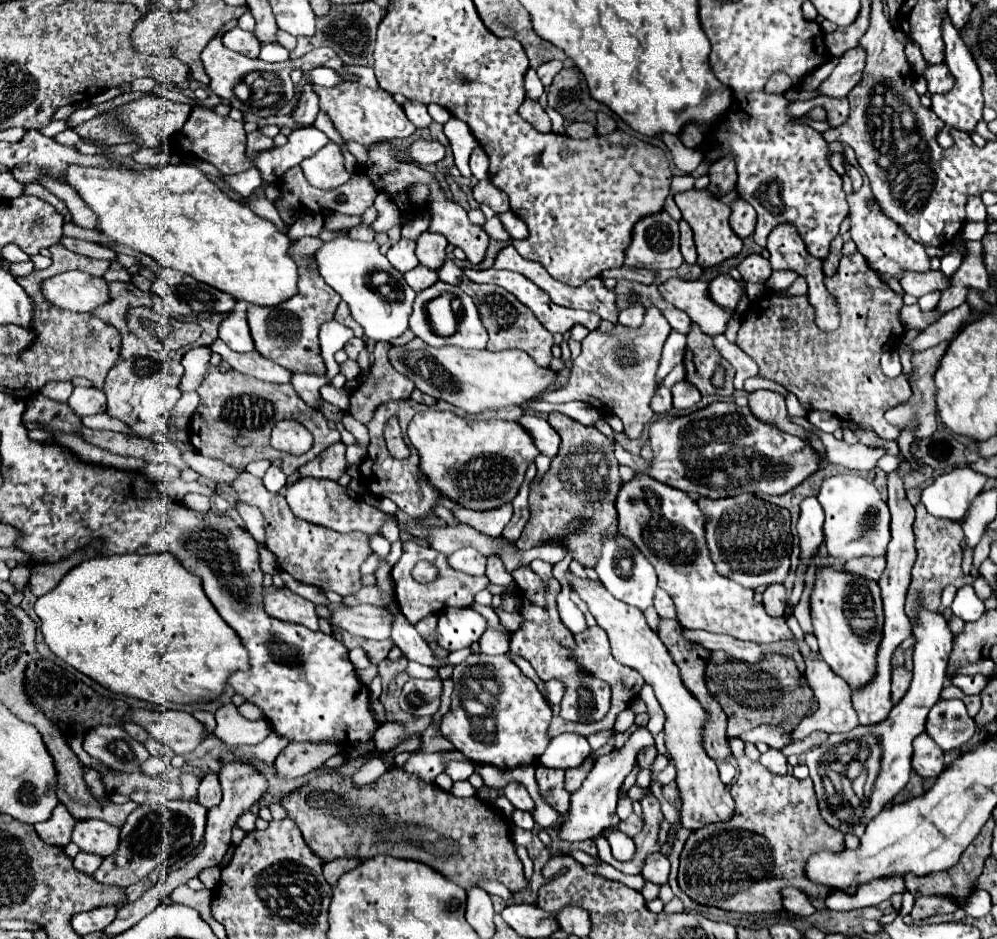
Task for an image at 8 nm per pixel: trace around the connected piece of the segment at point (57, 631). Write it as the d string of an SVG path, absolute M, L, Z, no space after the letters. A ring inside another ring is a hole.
M113 554L89 558L71 568L53 590L39 596L35 612L41 618L45 644L55 656L105 688L151 704L213 700L223 692L231 672L249 668L247 650L205 598L201 578L187 572L181 562L169 554Z

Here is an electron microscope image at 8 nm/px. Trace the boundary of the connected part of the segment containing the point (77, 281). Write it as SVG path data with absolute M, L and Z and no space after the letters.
M73 270L73 272L63 272L57 274L53 278L47 278L41 282L41 294L47 298L47 302L51 302L57 308L69 310L69 312L91 312L93 308L101 306L103 302L109 300L107 294L107 280L105 278L95 278L89 276L87 272L81 270Z

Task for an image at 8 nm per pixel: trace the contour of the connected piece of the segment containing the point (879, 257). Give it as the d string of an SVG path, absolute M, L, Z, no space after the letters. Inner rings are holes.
M843 148L847 160L859 169L863 174L863 185L859 192L853 192L847 196L849 202L849 234L853 238L853 242L857 244L859 252L865 256L867 264L877 270L879 274L887 274L887 276L901 276L903 270L917 270L917 272L927 272L929 270L929 258L925 254L925 246L921 246L919 242L913 242L913 238L909 238L905 234L905 230L901 230L901 226L897 226L897 222L889 220L881 208L877 206L877 200L871 194L869 188L869 179L861 169L855 152L851 148Z

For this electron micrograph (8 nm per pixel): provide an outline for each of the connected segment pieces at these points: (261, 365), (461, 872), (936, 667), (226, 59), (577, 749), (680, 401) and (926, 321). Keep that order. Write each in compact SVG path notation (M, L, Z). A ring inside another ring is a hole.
M215 340L211 344L211 350L217 352L223 360L227 360L231 364L231 368L241 372L241 374L253 376L253 378L263 380L263 382L273 382L273 384L289 384L291 382L293 374L289 370L285 370L283 366L275 364L269 358L263 358L257 352L247 352L247 354L233 352L221 340Z
M399 768L385 772L377 782L369 786L353 786L351 778L341 778L335 774L321 774L301 786L295 794L281 800L287 816L299 826L307 846L319 854L323 862L337 858L373 858L377 854L387 854L395 858L407 858L423 862L465 890L475 888L481 880L495 880L505 884L513 894L523 892L529 886L525 878L523 864L515 852L511 840L509 820L493 806L493 802L481 800L477 796L457 798L451 792L441 790L435 784L425 784L421 778L407 774Z
M917 600L917 604L915 604L915 616L911 618L911 632L915 636L913 682L911 682L911 688L907 690L907 694L903 696L903 700L893 706L893 710L889 712L889 716L883 722L873 724L873 726L859 726L859 728L855 728L849 734L831 734L827 738L827 742L823 742L821 746L817 746L817 748L813 748L813 750L809 750L805 754L805 764L809 766L811 780L815 782L815 794L817 794L821 816L829 822L830 826L837 828L843 834L856 832L854 835L861 838L865 833L867 822L870 822L871 818L875 818L883 810L885 802L893 800L893 796L897 796L905 788L905 784L909 782L909 774L911 774L911 754L913 754L911 742L915 740L915 736L919 736L925 730L925 718L927 718L931 706L939 700L939 694L941 694L941 688L943 688L943 682L946 679L947 662L951 654L951 648L953 648L953 632L947 628L945 618L941 614L937 614L937 612L927 610L921 600ZM863 734L875 734L879 738L879 742L883 746L881 770L879 770L879 776L875 780L873 792L871 792L871 796L869 796L868 803L865 806L865 816L861 818L861 822L848 825L836 817L834 810L827 803L827 795L823 782L821 782L821 776L817 774L817 768L819 768L819 762L821 762L821 756L823 756L821 750L827 750L829 746L835 746L835 744L839 744L843 740L849 740L849 736L853 738L853 736L863 736Z
M217 34L217 36L207 44L207 48L201 52L201 60L203 60L203 66L205 66L207 74L209 74L209 78L211 78L209 88L211 88L217 96L229 100L231 106L235 106L235 108L239 108L239 110L243 110L243 112L247 112L249 106L243 104L243 102L235 96L235 86L241 84L249 72L273 72L273 74L277 74L277 76L281 78L281 82L283 82L283 98L281 98L281 102L277 104L277 108L279 108L279 106L287 106L287 104L293 100L293 82L291 82L291 78L289 78L289 72L295 70L295 68L301 68L301 60L287 60L287 62L281 62L281 64L267 64L267 62L259 60L259 58L257 58L257 60L251 60L251 58L247 58L247 56L243 56L243 54L237 54L237 52L225 48L223 42L221 42L221 34Z
M559 734L551 738L545 754L539 758L541 766L547 768L575 768L591 756L591 746L581 734Z
M681 380L671 388L673 394L673 406L675 408L691 408L701 400L701 394L695 390L695 386L689 386L689 382Z
M903 304L903 308L901 308L901 322L903 322L905 328L919 328L919 330L923 330L923 328L927 328L933 322L931 314L933 312L921 312L917 304L915 306Z

